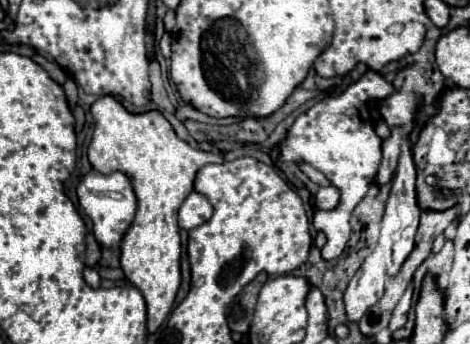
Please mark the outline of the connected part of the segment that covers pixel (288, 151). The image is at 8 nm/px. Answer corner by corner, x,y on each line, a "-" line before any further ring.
366,71
362,79
353,84
338,97
327,96
318,101
312,109
302,113
294,125
288,129
288,137
282,143
284,161
306,161
318,171
322,171
328,181
340,189
338,209
318,210
312,218
316,231
326,235
326,245
322,247
322,259
336,259
350,237
350,219
352,209
366,195
370,183
376,177
378,163
382,159
380,145
382,139
374,133
370,117
370,99
388,97
394,93
392,83
376,71

